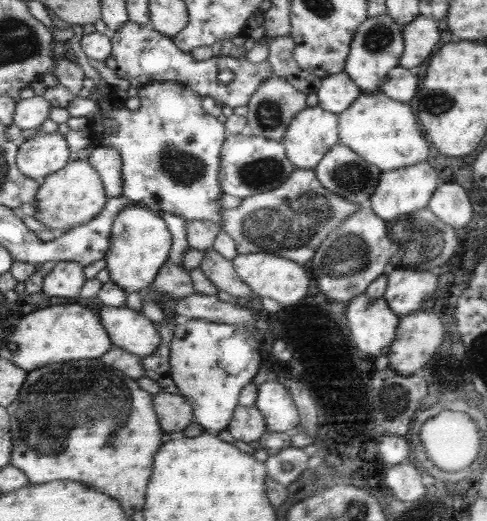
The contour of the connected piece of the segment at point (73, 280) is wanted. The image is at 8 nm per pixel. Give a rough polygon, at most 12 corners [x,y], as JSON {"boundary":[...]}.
{"boundary":[[60,261],[43,272],[42,292],[74,301],[84,266]]}

